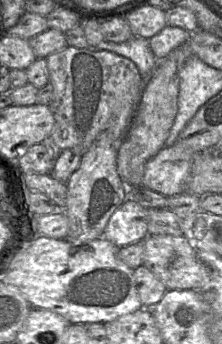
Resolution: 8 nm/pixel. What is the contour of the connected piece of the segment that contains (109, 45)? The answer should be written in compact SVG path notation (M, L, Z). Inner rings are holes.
M134 36L120 43L103 40L93 48L110 51L130 59L144 79L149 77L156 68L157 58L150 47L149 39Z

